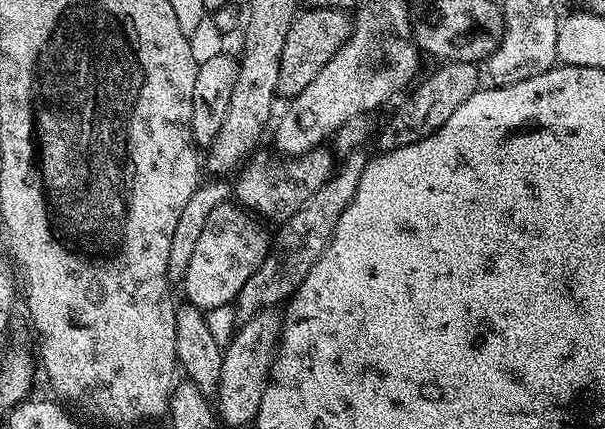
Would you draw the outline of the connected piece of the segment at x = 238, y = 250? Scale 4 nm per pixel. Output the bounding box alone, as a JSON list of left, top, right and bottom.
[182,201,270,305]

